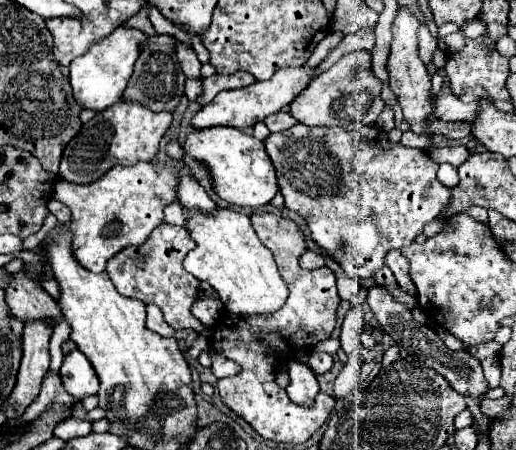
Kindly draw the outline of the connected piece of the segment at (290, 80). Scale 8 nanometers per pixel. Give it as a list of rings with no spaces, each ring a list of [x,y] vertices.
[[[282,68],[270,80],[254,82],[254,84],[250,84],[246,88],[238,88],[238,90],[222,90],[220,94],[214,96],[214,100],[210,104],[202,106],[192,116],[190,126],[194,130],[204,130],[204,128],[212,128],[212,126],[232,126],[232,128],[254,126],[256,122],[264,120],[266,116],[288,106],[294,100],[294,96],[300,94],[308,86],[308,82],[314,78],[312,72],[314,70],[306,70],[306,68]]]

